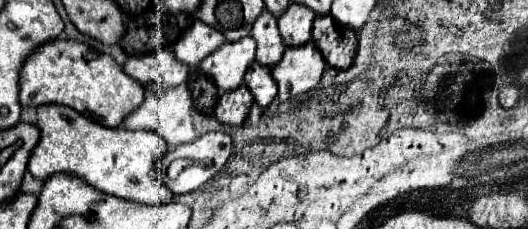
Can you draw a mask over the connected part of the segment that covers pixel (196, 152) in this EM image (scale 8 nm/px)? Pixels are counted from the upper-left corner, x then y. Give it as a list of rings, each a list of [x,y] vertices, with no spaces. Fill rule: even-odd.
[[[205,132],[195,142],[169,148],[165,158],[157,160],[157,168],[161,168],[165,178],[167,176],[165,170],[169,162],[173,162],[175,158],[189,158],[201,164],[213,164],[221,168],[229,160],[229,156],[231,156],[231,136],[227,132]]]

